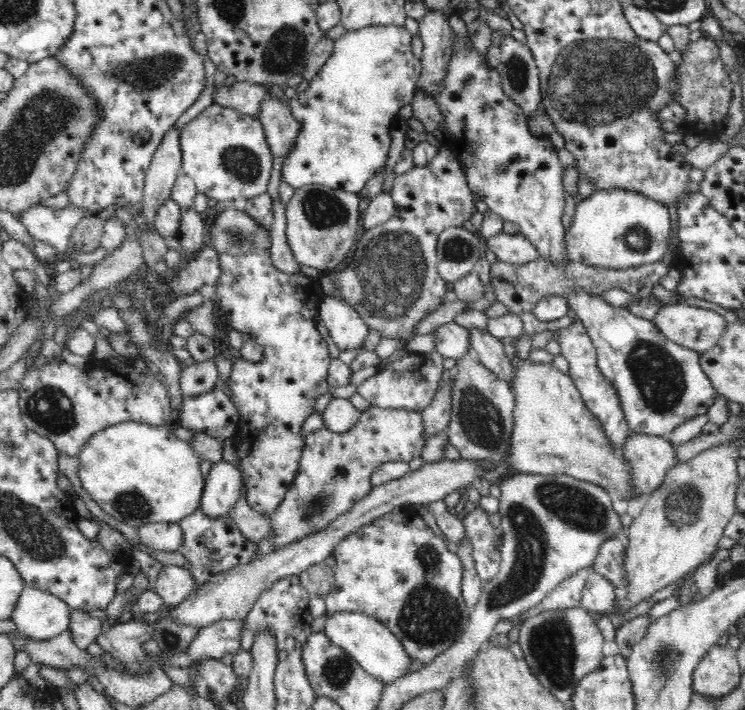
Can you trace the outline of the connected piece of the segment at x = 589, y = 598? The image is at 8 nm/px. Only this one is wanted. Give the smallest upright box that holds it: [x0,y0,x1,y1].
[581,567,619,615]

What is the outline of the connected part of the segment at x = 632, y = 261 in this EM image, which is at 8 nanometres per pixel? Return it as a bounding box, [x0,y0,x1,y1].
[565,189,670,270]

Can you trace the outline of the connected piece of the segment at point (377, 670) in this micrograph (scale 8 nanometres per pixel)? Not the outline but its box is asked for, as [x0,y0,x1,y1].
[324,612,412,684]

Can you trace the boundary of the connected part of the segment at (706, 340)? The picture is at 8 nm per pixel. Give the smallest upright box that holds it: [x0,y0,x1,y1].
[652,304,728,353]

